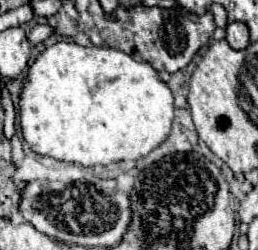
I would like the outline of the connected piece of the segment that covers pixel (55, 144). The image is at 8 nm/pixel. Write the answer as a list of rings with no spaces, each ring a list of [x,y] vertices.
[[[58,41],[46,47],[28,67],[18,111],[22,137],[32,151],[58,161],[94,167],[116,161],[136,161],[156,149],[170,133],[174,99],[172,91],[158,79],[158,71],[150,63],[134,61],[124,51],[112,47],[80,47],[72,41]]]

